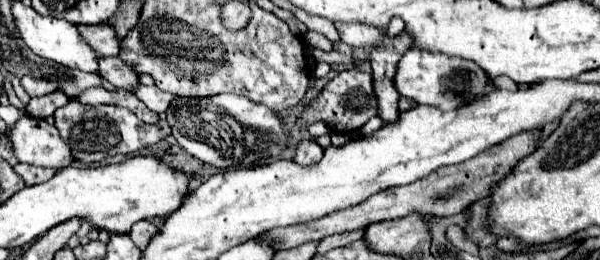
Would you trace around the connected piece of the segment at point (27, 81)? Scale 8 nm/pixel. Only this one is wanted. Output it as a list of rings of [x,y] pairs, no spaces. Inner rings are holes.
[[[21,77],[21,83],[25,87],[25,91],[31,95],[31,97],[41,97],[41,95],[47,95],[47,93],[53,93],[57,91],[57,83],[55,81],[45,81],[45,79],[35,79],[35,77]]]

